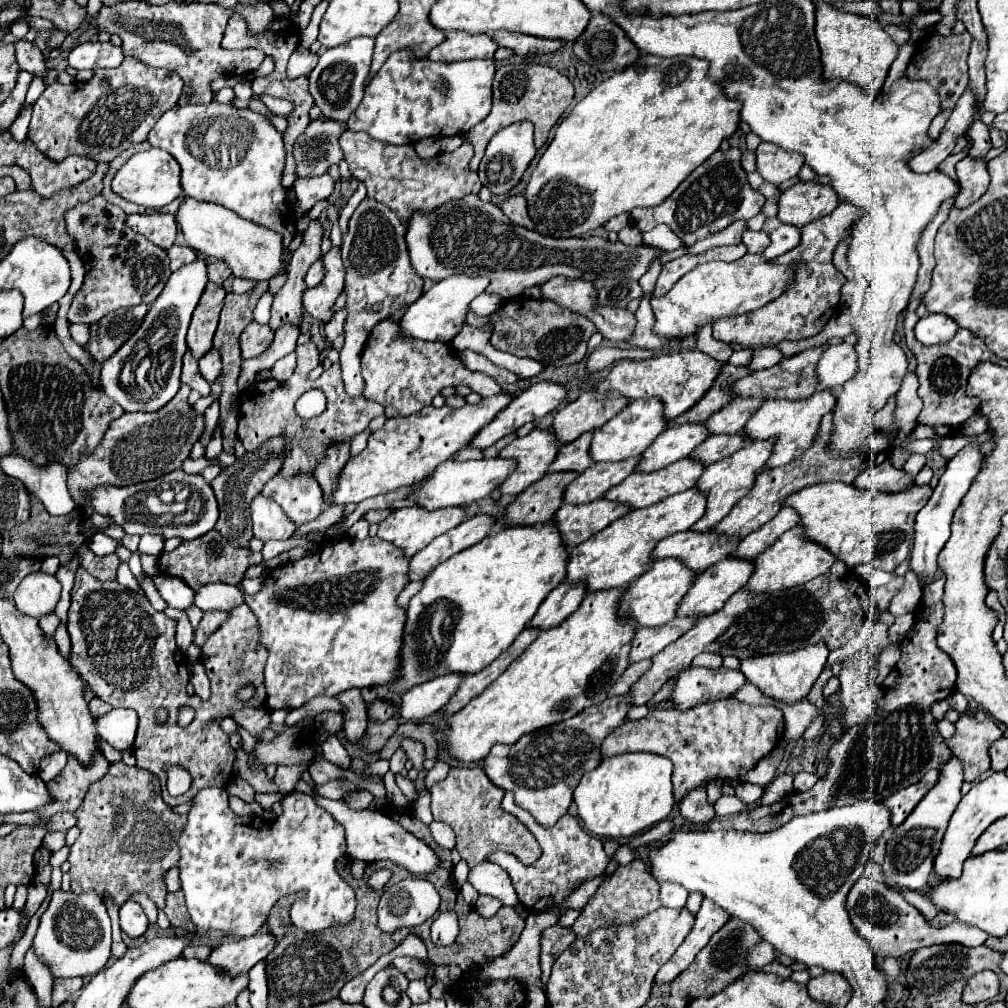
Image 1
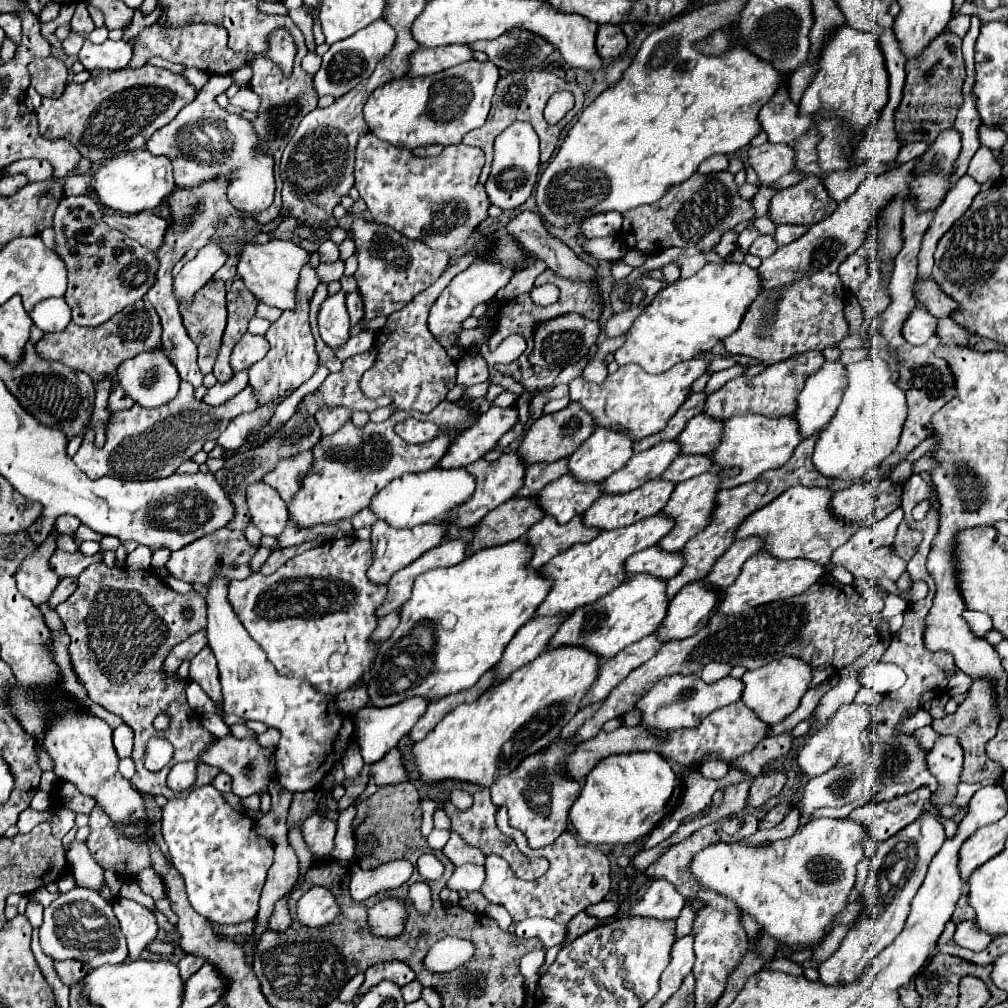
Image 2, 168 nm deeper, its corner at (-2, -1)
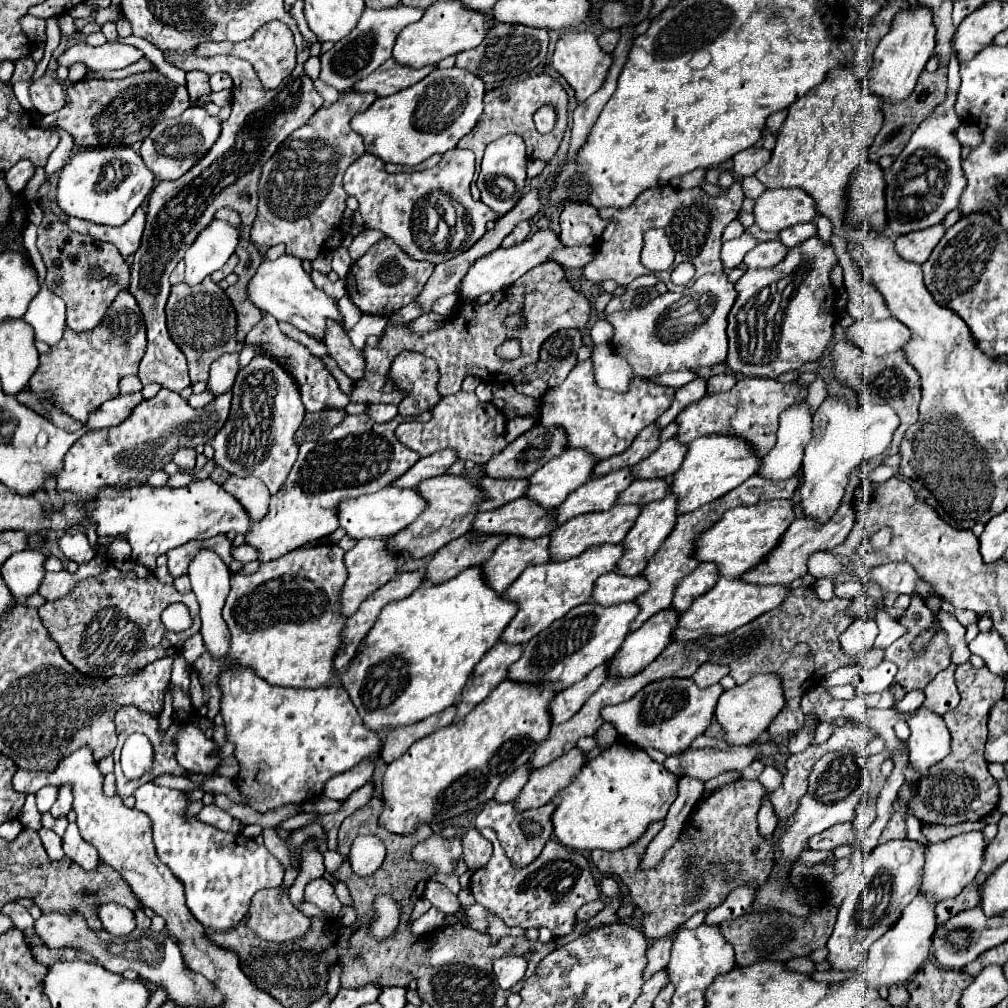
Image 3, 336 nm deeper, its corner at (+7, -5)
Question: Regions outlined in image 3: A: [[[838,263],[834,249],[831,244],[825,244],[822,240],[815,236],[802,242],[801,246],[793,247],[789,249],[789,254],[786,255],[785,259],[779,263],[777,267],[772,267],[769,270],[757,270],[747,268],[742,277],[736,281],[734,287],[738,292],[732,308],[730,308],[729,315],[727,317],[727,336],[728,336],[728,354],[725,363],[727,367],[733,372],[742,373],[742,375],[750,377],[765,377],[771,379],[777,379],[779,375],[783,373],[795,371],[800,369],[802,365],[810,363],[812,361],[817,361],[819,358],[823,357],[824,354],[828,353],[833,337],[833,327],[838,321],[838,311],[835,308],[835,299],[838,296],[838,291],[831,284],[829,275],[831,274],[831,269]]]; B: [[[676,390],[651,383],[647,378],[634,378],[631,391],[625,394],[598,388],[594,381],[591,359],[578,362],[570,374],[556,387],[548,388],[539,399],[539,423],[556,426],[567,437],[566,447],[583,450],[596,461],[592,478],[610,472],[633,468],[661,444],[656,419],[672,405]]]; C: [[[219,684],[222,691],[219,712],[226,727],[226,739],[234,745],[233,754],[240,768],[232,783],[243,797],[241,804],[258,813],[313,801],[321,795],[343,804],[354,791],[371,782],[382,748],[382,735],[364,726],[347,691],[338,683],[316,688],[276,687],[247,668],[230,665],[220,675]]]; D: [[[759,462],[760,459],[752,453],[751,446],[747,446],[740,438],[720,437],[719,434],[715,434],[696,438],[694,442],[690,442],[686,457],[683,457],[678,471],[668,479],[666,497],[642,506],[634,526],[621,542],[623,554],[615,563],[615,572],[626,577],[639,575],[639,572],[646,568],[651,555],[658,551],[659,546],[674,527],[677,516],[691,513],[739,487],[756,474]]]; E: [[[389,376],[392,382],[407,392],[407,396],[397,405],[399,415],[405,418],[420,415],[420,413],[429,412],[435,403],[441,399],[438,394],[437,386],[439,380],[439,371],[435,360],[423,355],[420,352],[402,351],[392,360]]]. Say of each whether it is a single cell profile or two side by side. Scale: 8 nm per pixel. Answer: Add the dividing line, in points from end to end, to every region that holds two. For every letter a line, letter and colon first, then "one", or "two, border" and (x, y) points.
A: one
B: two, border (654, 424), (650, 423), (644, 426), (631, 443), (618, 454), (596, 461)
C: two, border (374, 762), (365, 760), (349, 770), (336, 774), (325, 784), (321, 790), (322, 794)
D: two, border (668, 494), (671, 493), (676, 500), (676, 516)
E: one

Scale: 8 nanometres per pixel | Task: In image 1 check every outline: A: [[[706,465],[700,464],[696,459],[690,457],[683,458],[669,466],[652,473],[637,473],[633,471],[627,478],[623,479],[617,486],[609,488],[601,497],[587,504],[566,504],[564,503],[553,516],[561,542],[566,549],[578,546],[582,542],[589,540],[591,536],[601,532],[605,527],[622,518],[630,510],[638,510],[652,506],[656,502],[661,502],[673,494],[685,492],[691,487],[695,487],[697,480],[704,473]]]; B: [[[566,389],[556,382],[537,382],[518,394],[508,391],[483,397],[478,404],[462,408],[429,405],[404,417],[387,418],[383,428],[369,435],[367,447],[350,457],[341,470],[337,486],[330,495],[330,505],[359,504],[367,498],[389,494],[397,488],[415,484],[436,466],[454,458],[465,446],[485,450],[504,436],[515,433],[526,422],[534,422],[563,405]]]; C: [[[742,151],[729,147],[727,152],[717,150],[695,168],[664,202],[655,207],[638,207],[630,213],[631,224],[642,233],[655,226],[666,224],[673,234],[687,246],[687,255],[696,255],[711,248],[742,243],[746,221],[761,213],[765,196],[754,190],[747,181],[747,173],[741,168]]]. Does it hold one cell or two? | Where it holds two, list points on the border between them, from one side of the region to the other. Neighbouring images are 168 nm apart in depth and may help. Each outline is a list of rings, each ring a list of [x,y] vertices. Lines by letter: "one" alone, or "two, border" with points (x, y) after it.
A: two, border (603, 497), (625, 504), (630, 509)
B: two, border (515, 394), (505, 407), (467, 442), (468, 444)
C: two, border (745, 221), (737, 219), (719, 231), (697, 240), (687, 247)

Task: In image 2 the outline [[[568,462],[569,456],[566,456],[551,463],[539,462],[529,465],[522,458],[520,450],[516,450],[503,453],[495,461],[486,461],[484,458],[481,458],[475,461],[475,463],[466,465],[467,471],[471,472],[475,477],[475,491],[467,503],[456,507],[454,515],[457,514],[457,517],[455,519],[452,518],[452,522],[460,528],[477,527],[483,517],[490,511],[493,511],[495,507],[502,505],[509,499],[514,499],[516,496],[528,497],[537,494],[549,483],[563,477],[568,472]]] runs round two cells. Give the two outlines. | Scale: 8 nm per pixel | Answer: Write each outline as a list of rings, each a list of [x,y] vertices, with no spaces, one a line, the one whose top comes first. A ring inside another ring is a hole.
[[[520,450],[503,453],[495,461],[486,461],[484,458],[481,458],[475,461],[475,463],[466,465],[467,471],[471,472],[475,477],[475,491],[467,503],[456,507],[454,515],[457,514],[457,517],[455,519],[452,518],[452,522],[460,528],[477,527],[487,513],[490,513],[490,511],[493,511],[495,507],[502,505],[502,503],[509,501],[509,499],[514,499],[514,497],[518,496],[520,489],[523,487],[528,466],[529,464],[522,458]]]
[[[569,456],[562,457],[558,461],[551,463],[534,463],[530,464],[525,474],[523,487],[518,494],[519,497],[528,497],[539,493],[551,482],[557,481],[568,472]]]

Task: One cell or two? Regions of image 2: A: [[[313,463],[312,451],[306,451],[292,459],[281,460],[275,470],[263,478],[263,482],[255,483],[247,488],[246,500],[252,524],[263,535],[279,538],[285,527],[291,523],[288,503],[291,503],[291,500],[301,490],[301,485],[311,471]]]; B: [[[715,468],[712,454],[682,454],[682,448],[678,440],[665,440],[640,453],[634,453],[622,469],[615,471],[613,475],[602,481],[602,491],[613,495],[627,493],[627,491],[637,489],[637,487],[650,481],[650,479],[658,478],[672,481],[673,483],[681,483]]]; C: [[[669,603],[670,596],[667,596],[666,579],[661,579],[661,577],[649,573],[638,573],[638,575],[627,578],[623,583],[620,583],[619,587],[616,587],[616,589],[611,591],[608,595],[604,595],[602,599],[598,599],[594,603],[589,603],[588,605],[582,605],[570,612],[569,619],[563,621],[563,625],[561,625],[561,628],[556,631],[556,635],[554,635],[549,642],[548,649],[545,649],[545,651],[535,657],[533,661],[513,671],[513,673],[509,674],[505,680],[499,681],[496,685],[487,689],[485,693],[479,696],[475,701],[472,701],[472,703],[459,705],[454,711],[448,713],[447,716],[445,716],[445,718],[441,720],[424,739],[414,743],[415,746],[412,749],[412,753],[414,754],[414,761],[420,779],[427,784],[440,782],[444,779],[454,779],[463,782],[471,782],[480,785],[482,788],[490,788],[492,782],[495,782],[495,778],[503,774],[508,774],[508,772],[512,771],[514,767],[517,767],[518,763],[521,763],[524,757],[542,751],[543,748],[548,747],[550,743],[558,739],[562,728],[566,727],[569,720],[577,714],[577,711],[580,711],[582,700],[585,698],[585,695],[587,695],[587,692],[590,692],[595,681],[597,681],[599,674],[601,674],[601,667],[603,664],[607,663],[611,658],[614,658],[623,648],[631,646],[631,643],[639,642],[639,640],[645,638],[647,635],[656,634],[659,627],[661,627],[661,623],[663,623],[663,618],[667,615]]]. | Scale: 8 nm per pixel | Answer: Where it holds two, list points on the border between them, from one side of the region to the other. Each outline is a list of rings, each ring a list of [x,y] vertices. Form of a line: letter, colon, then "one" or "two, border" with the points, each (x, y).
A: two, border (263, 482), (271, 486), (287, 503)
B: two, border (681, 454), (670, 463), (660, 477)
C: two, border (548, 648), (558, 644), (581, 644), (608, 659)

